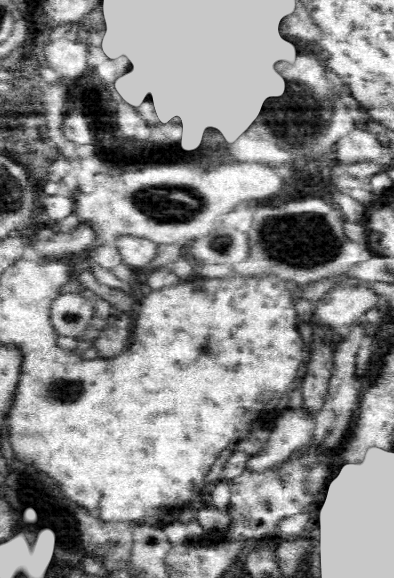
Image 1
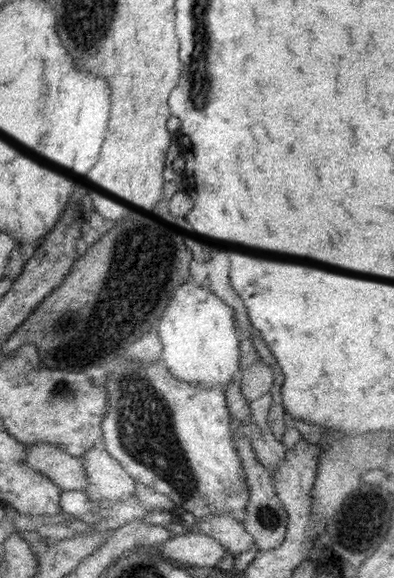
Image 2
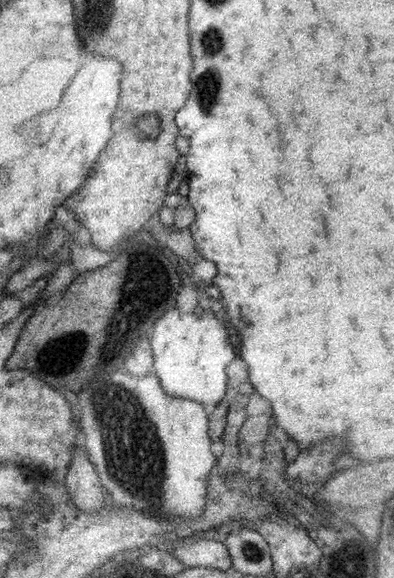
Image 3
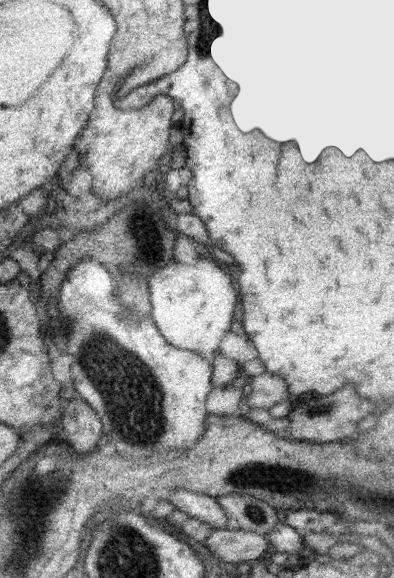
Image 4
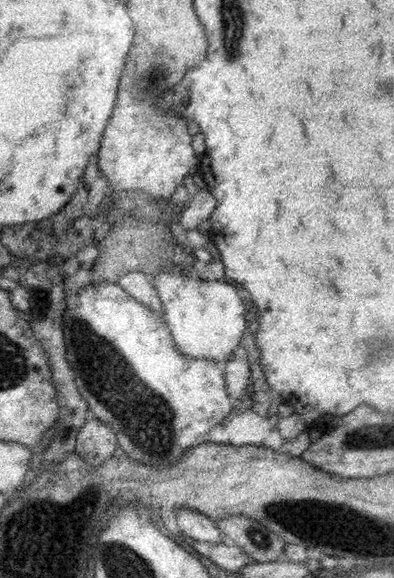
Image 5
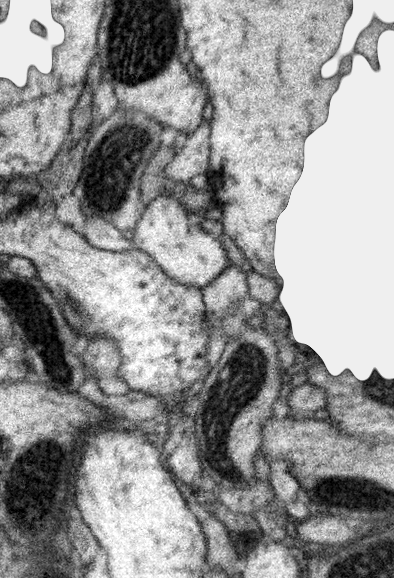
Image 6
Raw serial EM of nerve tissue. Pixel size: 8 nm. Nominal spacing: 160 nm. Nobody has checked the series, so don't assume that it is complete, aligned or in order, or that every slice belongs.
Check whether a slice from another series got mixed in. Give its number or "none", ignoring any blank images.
1

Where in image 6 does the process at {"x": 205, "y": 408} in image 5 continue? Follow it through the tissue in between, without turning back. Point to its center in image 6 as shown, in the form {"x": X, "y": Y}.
{"x": 158, "y": 326}

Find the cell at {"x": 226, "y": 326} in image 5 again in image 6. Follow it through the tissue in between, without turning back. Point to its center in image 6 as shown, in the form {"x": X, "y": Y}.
{"x": 187, "y": 254}

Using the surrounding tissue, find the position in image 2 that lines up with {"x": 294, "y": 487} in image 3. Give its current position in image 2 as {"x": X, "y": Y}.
{"x": 304, "y": 447}

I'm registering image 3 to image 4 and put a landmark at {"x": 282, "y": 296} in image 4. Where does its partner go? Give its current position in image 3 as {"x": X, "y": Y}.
{"x": 280, "y": 329}

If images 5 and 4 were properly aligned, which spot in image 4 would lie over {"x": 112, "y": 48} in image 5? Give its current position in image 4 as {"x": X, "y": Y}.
{"x": 92, "y": 12}

